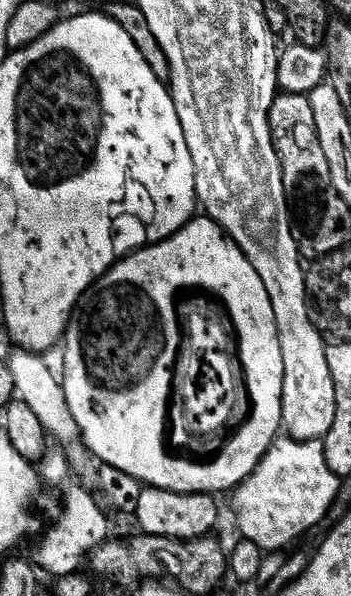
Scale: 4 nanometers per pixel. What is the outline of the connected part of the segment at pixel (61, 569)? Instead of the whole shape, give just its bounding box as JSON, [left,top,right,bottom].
[37,486,110,579]

